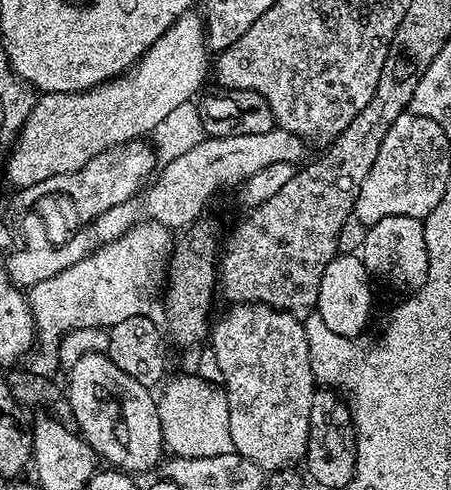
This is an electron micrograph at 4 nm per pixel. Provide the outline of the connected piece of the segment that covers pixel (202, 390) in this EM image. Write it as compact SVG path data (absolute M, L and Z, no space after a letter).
M184 374L181 378L176 378L164 390L164 395L159 395L156 403L156 416L158 419L158 434L168 445L167 453L178 458L201 458L202 456L222 456L223 454L233 453L232 441L230 440L230 408L228 407L228 397L224 395L223 389L215 381L207 382L204 378L195 378L192 374Z

